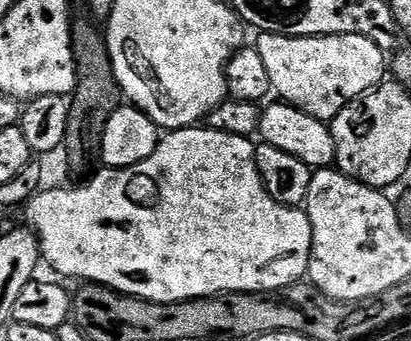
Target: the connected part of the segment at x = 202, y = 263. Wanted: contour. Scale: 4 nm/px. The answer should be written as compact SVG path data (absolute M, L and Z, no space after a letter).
M206 125L184 127L181 131L169 131L161 138L160 144L154 149L154 153L150 153L150 157L146 157L146 161L138 161L138 165L130 165L129 167L100 169L100 172L89 183L84 183L81 187L68 185L60 187L57 191L40 191L28 200L22 214L28 218L29 224L27 223L27 226L31 228L36 238L40 241L40 254L45 264L49 263L60 275L69 275L72 279L84 279L80 281L87 281L92 285L111 287L112 290L119 291L121 295L133 295L139 299L148 299L152 303L184 303L187 299L206 299L214 295L226 295L229 293L267 293L269 291L281 291L284 287L290 287L293 283L301 282L308 274L308 266L310 265L310 257L312 256L312 226L310 225L310 217L307 210L298 207L287 207L278 201L274 201L274 197L270 197L270 193L258 173L258 165L256 164L257 144L252 142L253 140L249 137L238 137L234 133L218 133Z

